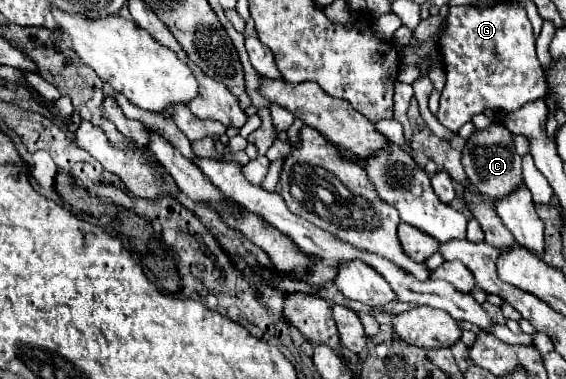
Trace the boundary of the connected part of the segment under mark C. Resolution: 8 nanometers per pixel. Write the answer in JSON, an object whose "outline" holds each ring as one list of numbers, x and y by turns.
{"outline":[[493,123,489,129,477,131,477,135,471,137,465,143,465,147,463,147,463,167,465,167,469,183,475,181,475,189,491,201,503,199,511,191,515,191,515,187,523,185,521,157,515,153,511,133,503,125,497,125,497,123]]}

